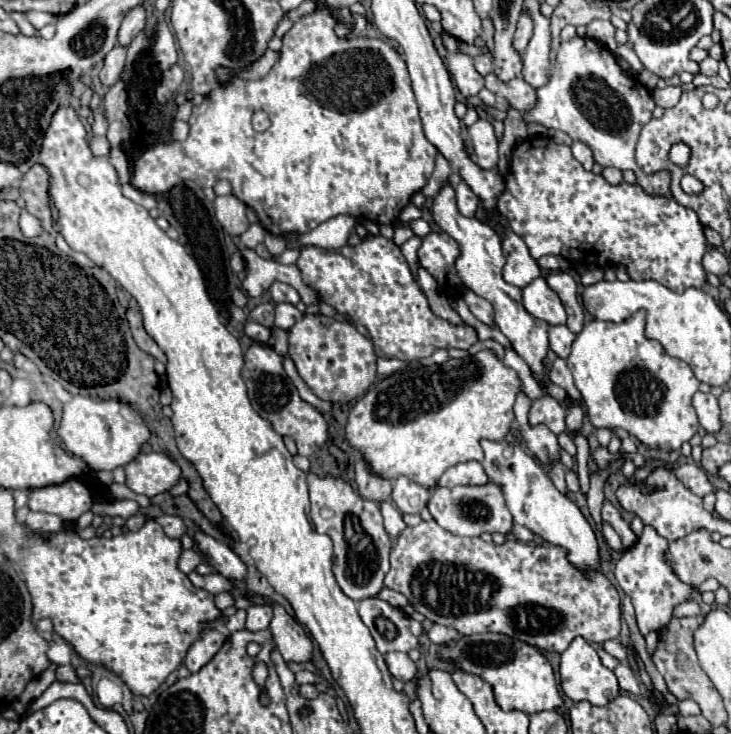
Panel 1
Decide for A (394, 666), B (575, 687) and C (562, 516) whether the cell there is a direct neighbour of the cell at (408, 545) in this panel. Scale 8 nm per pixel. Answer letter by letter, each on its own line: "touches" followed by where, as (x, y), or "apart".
A: apart
B: touches (580, 637)
C: touches (569, 559)

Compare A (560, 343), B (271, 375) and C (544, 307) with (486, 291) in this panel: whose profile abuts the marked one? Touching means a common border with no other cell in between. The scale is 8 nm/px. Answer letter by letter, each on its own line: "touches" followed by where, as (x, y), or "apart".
A: touches (547, 337)
B: apart
C: touches (528, 311)

